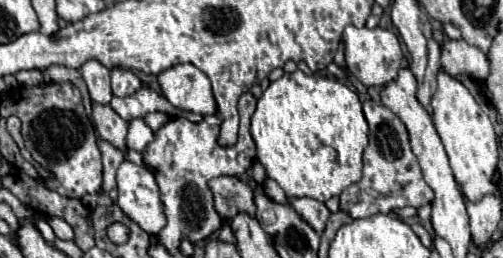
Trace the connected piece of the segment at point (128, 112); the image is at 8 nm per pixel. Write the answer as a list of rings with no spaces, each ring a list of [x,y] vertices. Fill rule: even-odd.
[[[140,87],[136,93],[132,93],[128,97],[112,97],[110,107],[124,121],[130,121],[134,117],[146,117],[148,113],[154,113],[154,111],[166,111],[170,116],[187,117],[193,123],[198,123],[203,119],[200,114],[174,109],[164,95],[160,95],[148,87]]]

